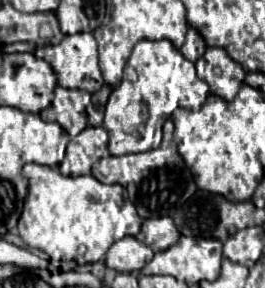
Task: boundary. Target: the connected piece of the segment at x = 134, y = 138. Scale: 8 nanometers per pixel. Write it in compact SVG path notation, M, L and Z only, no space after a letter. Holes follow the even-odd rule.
M141 40L133 52L131 58L127 60L123 80L119 88L115 88L109 96L109 102L105 106L105 130L109 132L109 152L113 156L123 156L123 154L137 154L137 152L147 152L153 150L161 144L161 128L163 122L173 114L175 108L187 100L187 108L197 110L203 106L207 100L209 86L195 74L195 64L183 58L183 54L167 40ZM137 102L141 102L147 108L143 124L137 128L137 132L125 132L125 119L127 110L135 110Z

